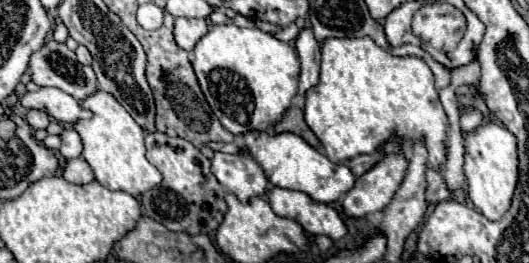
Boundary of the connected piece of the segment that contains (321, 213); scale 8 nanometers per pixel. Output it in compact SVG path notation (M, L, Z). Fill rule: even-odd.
M274 188L268 190L268 202L278 216L292 218L310 236L328 236L332 240L340 240L342 236L346 236L346 226L338 212L328 204L310 200L304 192Z

